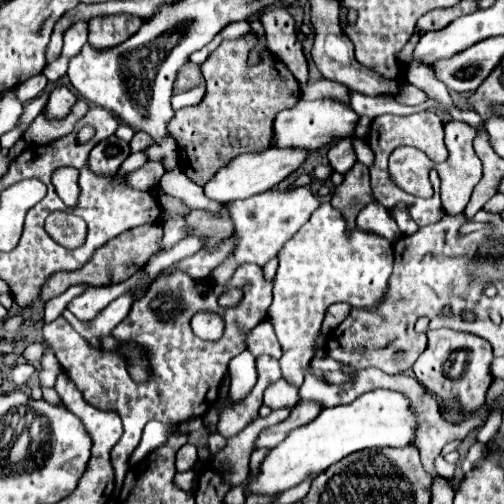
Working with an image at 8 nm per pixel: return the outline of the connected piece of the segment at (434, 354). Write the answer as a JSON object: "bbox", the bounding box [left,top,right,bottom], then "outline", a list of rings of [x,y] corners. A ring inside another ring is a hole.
{"bbox":[412,328,492,414],"outline":[[[438,328],[428,332],[428,348],[416,360],[412,370],[434,396],[438,396],[440,400],[456,396],[456,400],[460,400],[460,414],[472,414],[484,404],[486,390],[492,384],[492,358],[492,346],[488,344],[488,340],[468,332]]]}

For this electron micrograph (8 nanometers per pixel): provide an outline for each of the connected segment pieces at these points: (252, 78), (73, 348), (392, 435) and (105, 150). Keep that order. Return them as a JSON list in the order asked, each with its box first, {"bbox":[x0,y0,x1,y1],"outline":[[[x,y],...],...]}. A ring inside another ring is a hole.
[{"bbox":[168,30,298,186],"outline":[[[254,30],[236,40],[222,40],[202,64],[206,80],[204,98],[194,106],[178,110],[168,124],[180,146],[180,168],[200,186],[230,158],[268,148],[272,144],[274,116],[298,102],[298,82],[278,56],[262,50],[260,62],[250,64],[250,52],[256,46],[258,36]]]},{"bbox":[44,264,272,499],"outline":[[[242,264],[236,268],[232,280],[226,286],[214,286],[208,290],[198,290],[194,278],[190,278],[184,272],[174,272],[166,278],[156,280],[148,292],[144,294],[144,298],[136,300],[132,310],[128,312],[128,316],[112,330],[112,338],[116,338],[120,344],[128,344],[134,342],[136,346],[140,346],[146,354],[148,354],[148,362],[152,366],[152,376],[146,382],[134,382],[134,378],[128,372],[128,364],[126,358],[120,352],[98,352],[92,344],[88,344],[74,328],[70,322],[66,320],[54,320],[50,326],[44,326],[44,340],[52,346],[60,366],[64,368],[64,372],[68,374],[68,378],[76,384],[76,388],[82,392],[84,400],[96,408],[104,408],[104,410],[118,410],[122,424],[124,424],[124,434],[118,440],[118,444],[112,448],[112,466],[115,472],[115,487],[113,496],[118,499],[123,486],[124,476],[128,472],[128,456],[134,452],[134,448],[140,442],[142,430],[146,426],[148,420],[160,420],[166,424],[182,424],[188,422],[192,418],[198,418],[202,414],[206,414],[212,404],[218,398],[218,390],[220,390],[220,382],[224,380],[224,374],[228,372],[228,362],[230,358],[234,358],[236,354],[240,354],[246,348],[244,342],[244,332],[254,328],[256,324],[262,322],[268,314],[268,308],[272,304],[272,282],[268,282],[264,278],[264,270],[262,266],[256,264]],[[230,288],[240,288],[242,290],[242,300],[234,306],[234,308],[222,308],[218,304],[218,298],[228,292]],[[196,312],[214,312],[218,316],[222,316],[224,320],[224,334],[220,340],[210,342],[210,340],[202,340],[192,332],[190,320]]]},{"bbox":[244,390,416,496],"outline":[[[372,390],[352,404],[324,408],[316,420],[290,430],[286,438],[268,452],[260,464],[260,472],[250,480],[250,484],[246,484],[244,496],[272,496],[276,492],[290,490],[358,450],[404,446],[414,440],[414,428],[416,418],[408,406],[408,400],[400,392],[392,390]]]},{"bbox":[90,136,130,176],"outline":[[[110,136],[108,140],[96,144],[94,150],[90,152],[90,170],[96,172],[98,176],[112,176],[116,174],[118,166],[126,160],[128,154],[130,154],[128,142]]]}]

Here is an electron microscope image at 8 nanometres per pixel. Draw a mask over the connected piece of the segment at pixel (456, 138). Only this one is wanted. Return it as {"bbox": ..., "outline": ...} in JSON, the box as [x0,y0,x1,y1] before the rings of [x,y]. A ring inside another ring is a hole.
{"bbox":[436,120,482,214],"outline":[[[450,120],[444,124],[444,130],[446,130],[446,148],[450,152],[450,156],[446,162],[436,166],[436,172],[442,180],[442,206],[444,206],[446,214],[460,214],[470,200],[472,188],[478,184],[478,180],[482,176],[482,164],[472,146],[472,142],[476,138],[476,128],[466,122]]]}

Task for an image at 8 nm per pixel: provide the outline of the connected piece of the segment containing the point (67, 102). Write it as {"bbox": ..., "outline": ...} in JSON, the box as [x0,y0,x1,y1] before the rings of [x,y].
{"bbox":[46,86,76,118],"outline":[[[58,86],[56,90],[50,92],[46,108],[52,118],[56,118],[56,116],[62,118],[62,116],[66,116],[66,112],[70,112],[74,102],[76,102],[76,94],[68,86]]]}

